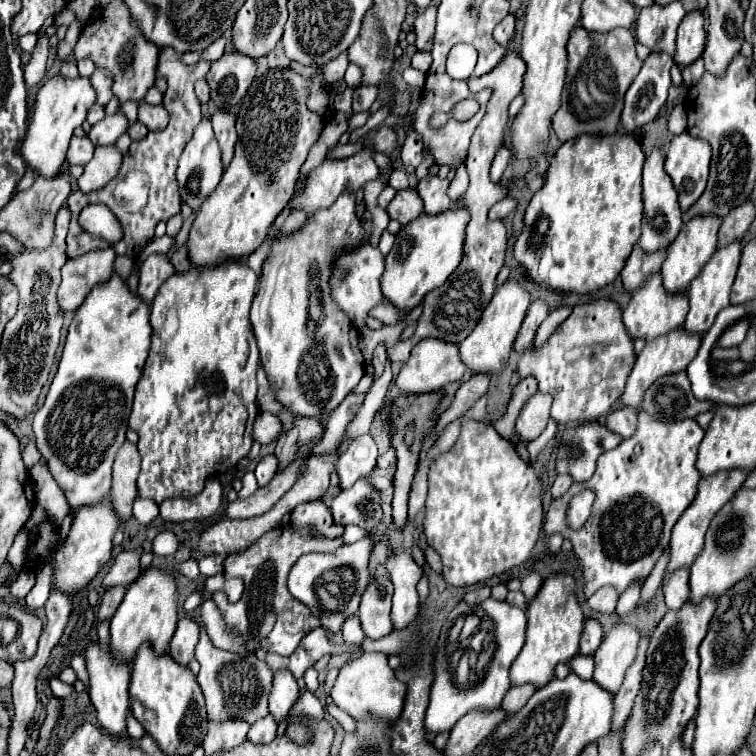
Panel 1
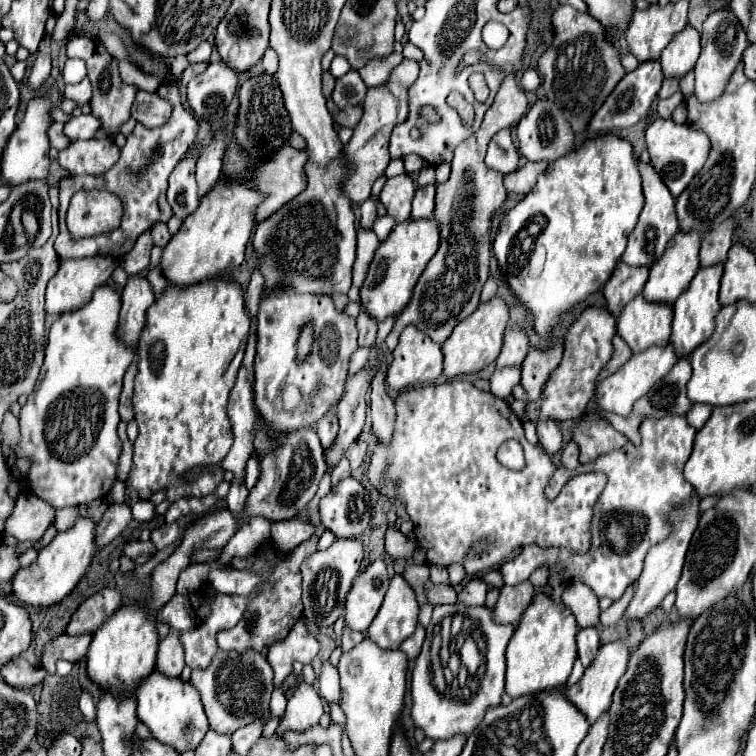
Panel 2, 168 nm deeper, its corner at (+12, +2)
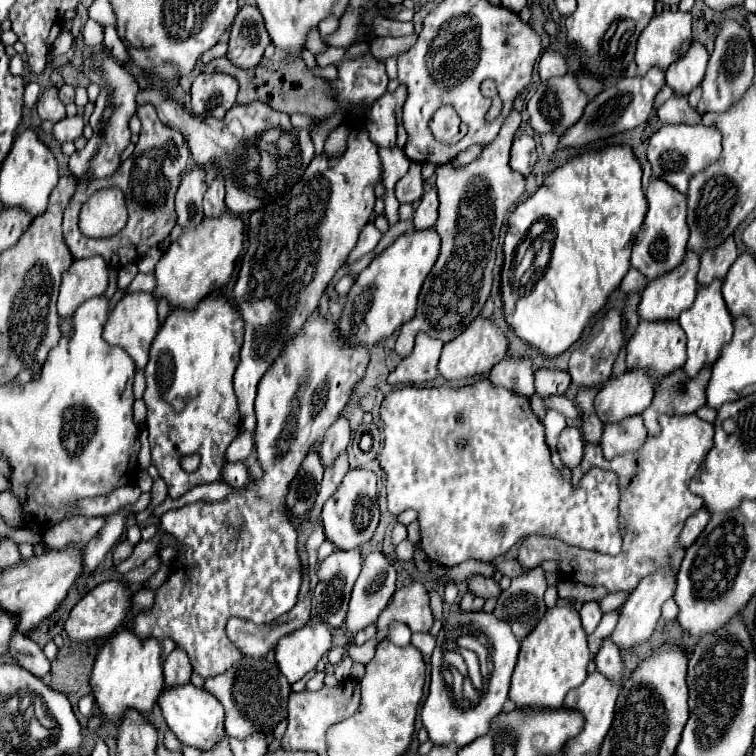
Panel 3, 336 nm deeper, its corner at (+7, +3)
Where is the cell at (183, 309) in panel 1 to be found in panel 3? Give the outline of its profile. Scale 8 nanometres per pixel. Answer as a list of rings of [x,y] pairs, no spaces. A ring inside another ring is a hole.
[[[207,296],[199,306],[189,312],[183,308],[171,310],[165,324],[159,328],[151,344],[149,364],[145,368],[145,404],[147,404],[147,432],[151,444],[151,460],[159,470],[159,476],[167,482],[169,496],[179,498],[199,484],[219,482],[221,470],[225,466],[225,450],[233,438],[241,432],[241,416],[237,412],[237,396],[233,392],[233,372],[239,362],[239,350],[243,340],[243,320],[235,306],[231,306],[221,296]],[[189,454],[201,456],[201,466],[197,472],[181,470],[181,458]]]

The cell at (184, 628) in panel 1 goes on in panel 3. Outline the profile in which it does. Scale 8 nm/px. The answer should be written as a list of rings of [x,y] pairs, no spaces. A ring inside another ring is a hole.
[[[175,648],[169,654],[169,658],[163,664],[163,670],[165,670],[165,688],[183,686],[191,680],[191,674],[193,674],[189,656],[185,656],[185,652],[181,648]]]

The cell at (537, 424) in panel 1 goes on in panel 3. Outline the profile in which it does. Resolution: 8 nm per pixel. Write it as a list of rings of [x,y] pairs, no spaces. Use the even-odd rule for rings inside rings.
[[[567,426],[559,436],[559,454],[563,464],[567,468],[575,468],[583,458],[583,450],[585,450],[585,440],[581,430],[575,426]]]

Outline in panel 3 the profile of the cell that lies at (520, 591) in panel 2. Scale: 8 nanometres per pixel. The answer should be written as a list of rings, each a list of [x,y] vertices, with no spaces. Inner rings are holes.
[[[537,566],[529,574],[513,578],[511,586],[501,592],[493,614],[499,620],[509,622],[513,634],[523,640],[547,612],[543,602],[545,590],[547,582],[543,578],[543,568]]]

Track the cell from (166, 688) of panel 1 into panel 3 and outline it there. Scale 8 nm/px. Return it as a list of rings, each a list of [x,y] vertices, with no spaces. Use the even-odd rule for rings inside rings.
[[[193,684],[165,688],[157,704],[163,710],[167,726],[183,742],[183,746],[209,750],[225,738],[225,710],[211,692],[205,692],[203,688],[197,688]]]

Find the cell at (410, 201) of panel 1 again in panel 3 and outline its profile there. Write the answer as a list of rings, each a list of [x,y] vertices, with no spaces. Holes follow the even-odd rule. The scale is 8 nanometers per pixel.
[[[413,162],[409,172],[397,182],[395,196],[401,204],[417,202],[423,196],[423,180],[421,180],[421,164]]]

